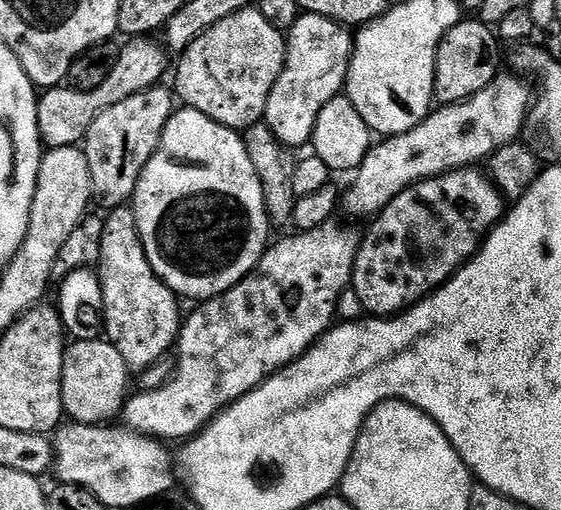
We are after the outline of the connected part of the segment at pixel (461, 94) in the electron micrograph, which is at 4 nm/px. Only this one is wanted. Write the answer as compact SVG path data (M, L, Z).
M462 19L456 25L446 29L437 44L435 55L435 87L436 100L441 103L466 101L479 90L486 89L499 73L497 64L501 61L501 53L497 50L499 37L492 29L481 21Z

